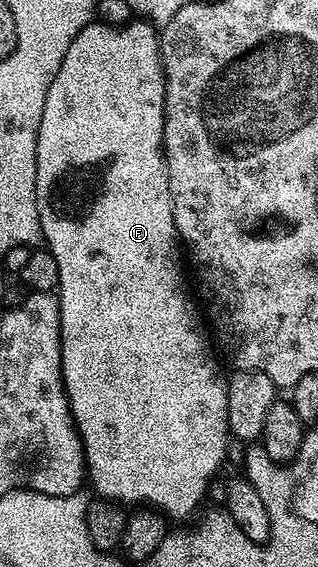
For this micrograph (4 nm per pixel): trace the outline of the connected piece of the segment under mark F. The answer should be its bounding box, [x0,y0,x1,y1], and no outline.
[35,18,229,521]

